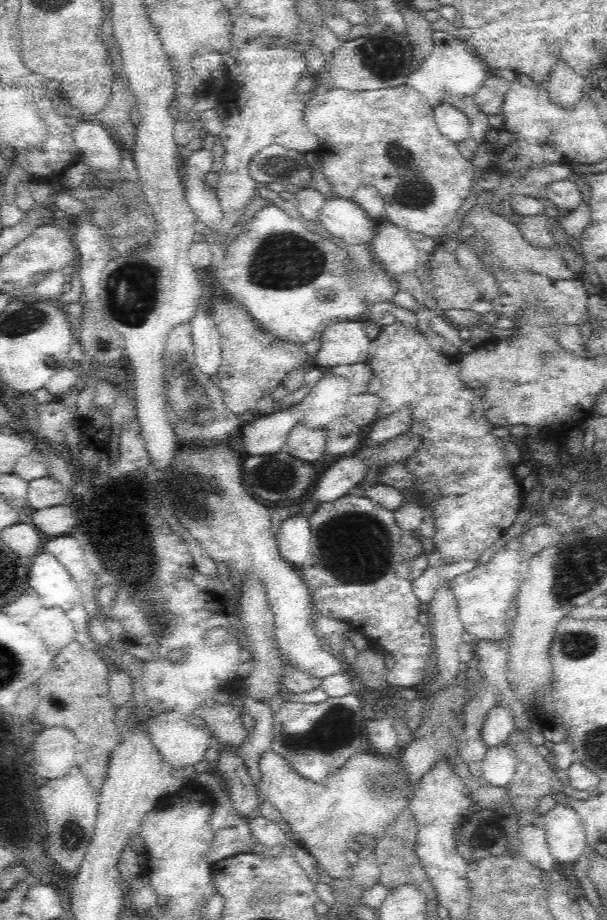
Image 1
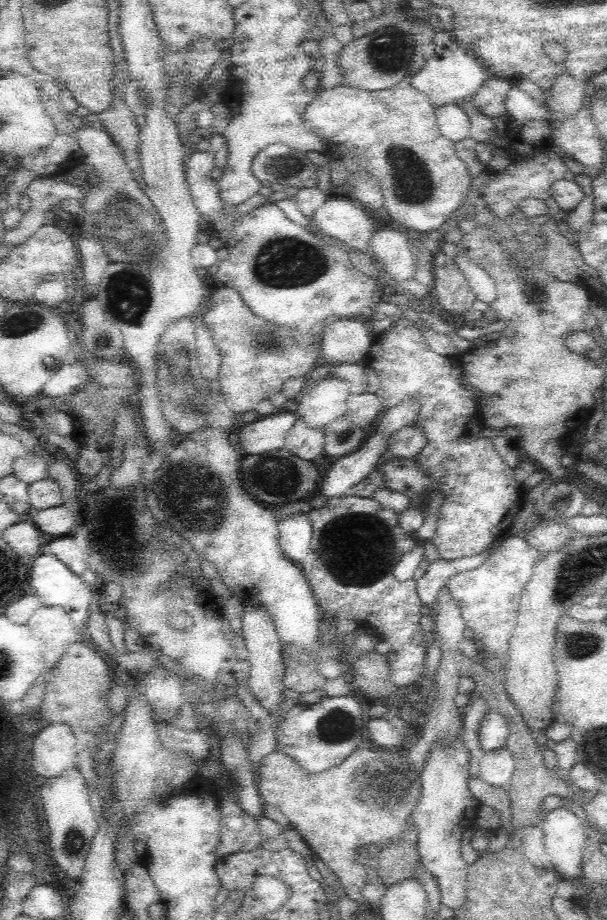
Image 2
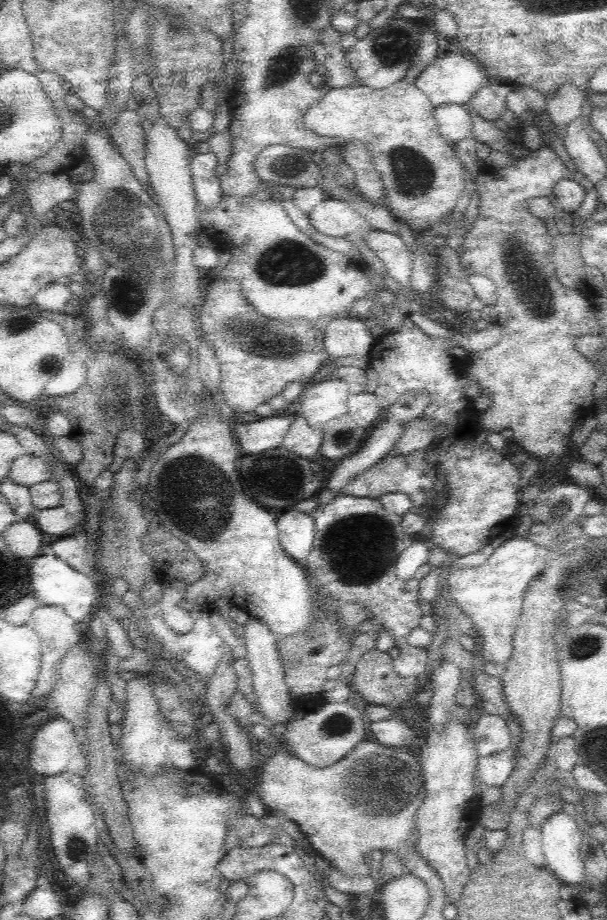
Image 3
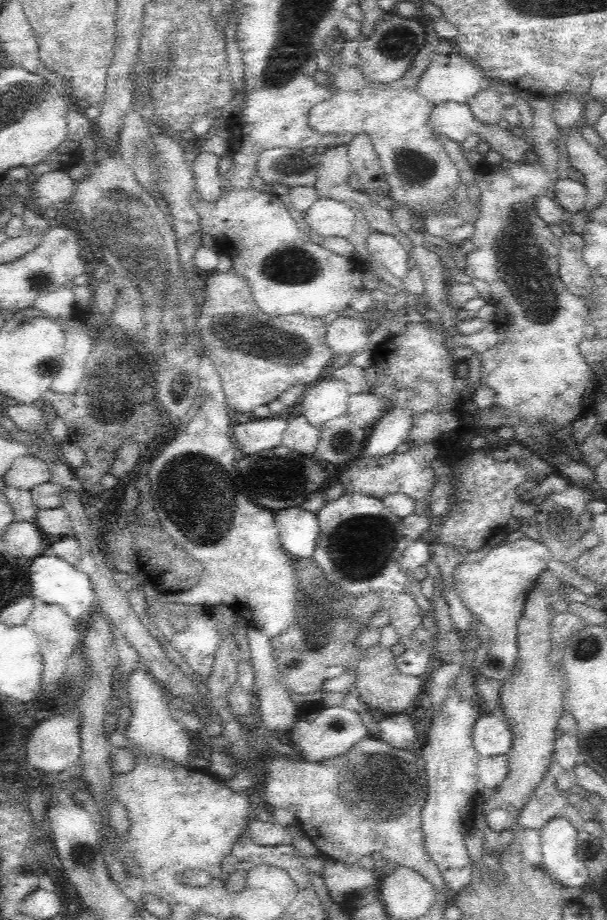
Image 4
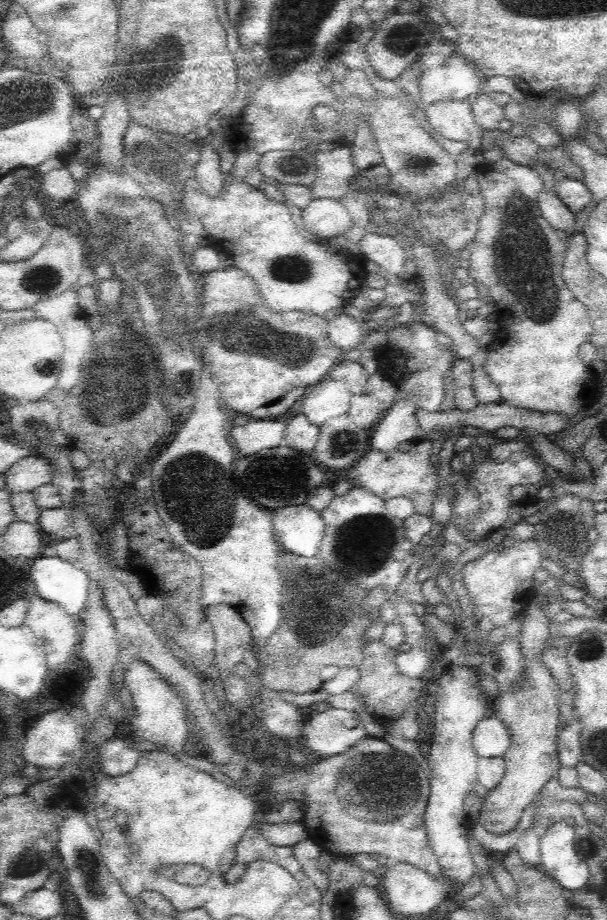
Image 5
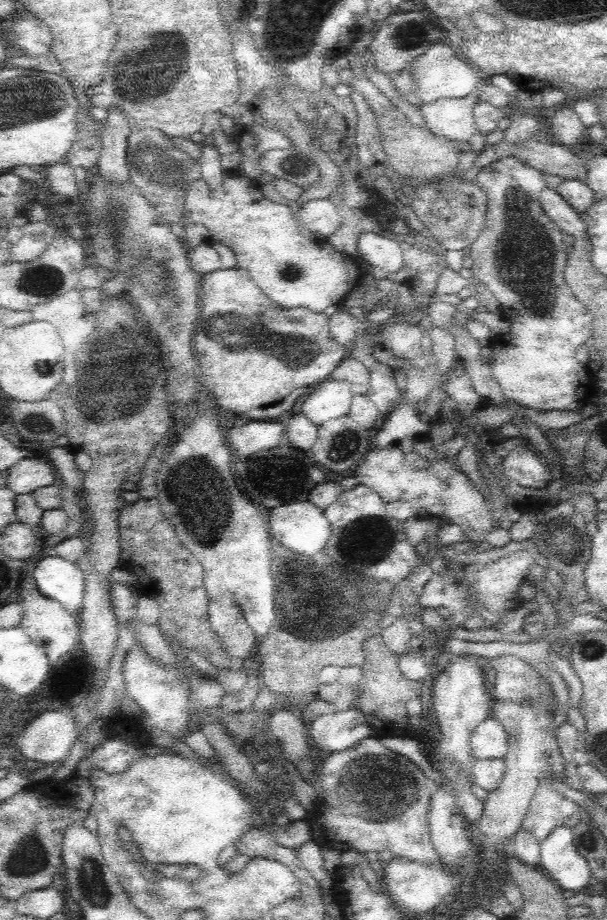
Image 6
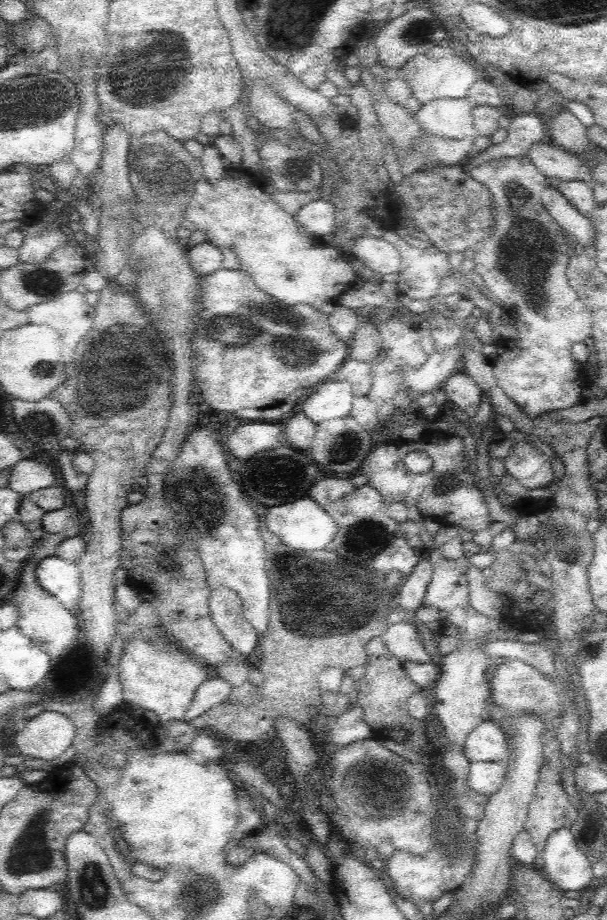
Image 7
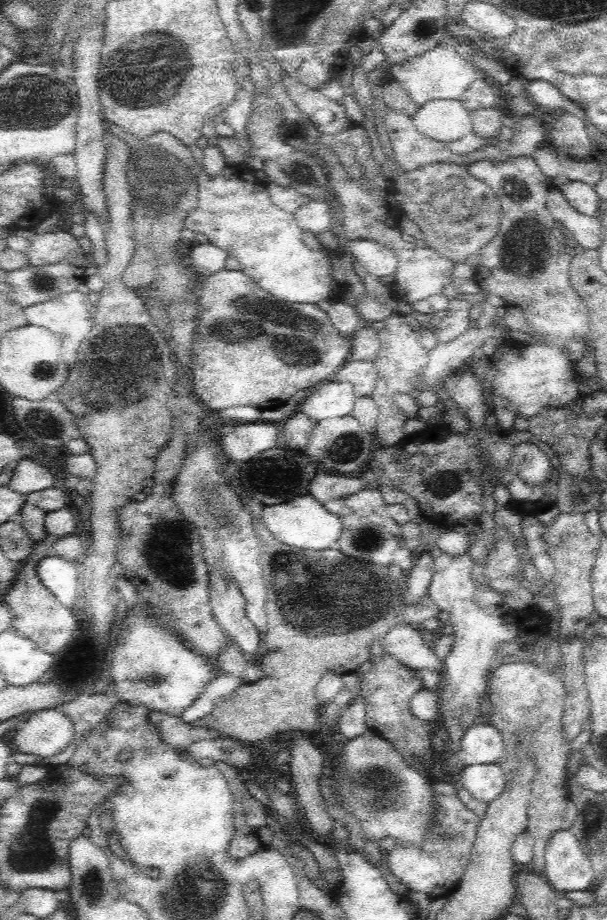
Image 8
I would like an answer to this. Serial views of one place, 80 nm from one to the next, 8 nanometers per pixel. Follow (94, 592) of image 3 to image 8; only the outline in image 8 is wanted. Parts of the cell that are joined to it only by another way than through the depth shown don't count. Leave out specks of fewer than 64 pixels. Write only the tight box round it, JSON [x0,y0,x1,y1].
[38,556,78,608]

